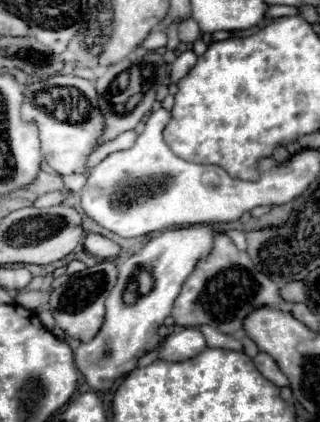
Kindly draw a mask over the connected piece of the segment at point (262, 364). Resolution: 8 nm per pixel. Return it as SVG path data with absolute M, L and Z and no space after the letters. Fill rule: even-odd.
M258 353L258 355L254 357L254 365L256 365L256 369L258 369L268 381L272 381L274 385L278 385L278 387L286 387L286 385L288 385L286 375L280 371L280 367L276 365L276 361L274 361L268 353Z

